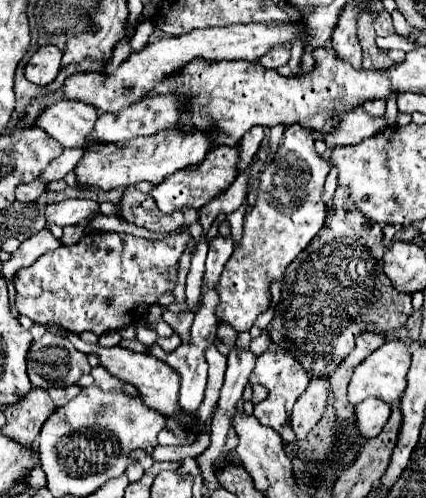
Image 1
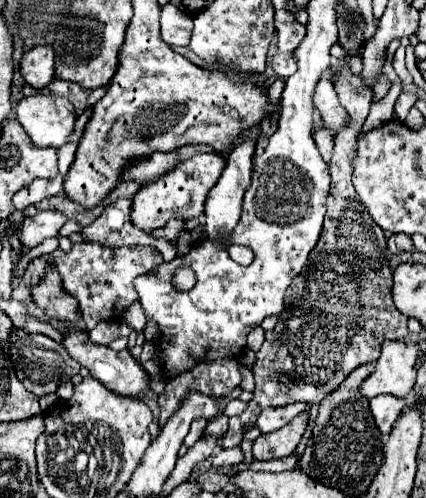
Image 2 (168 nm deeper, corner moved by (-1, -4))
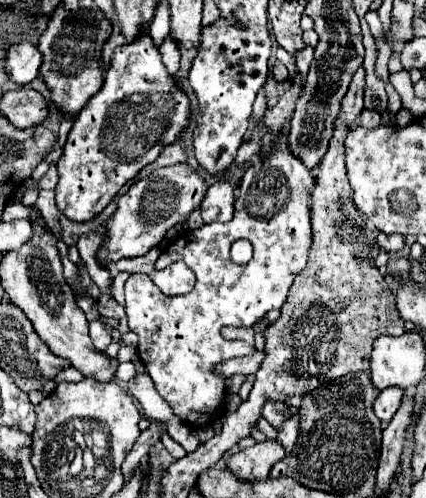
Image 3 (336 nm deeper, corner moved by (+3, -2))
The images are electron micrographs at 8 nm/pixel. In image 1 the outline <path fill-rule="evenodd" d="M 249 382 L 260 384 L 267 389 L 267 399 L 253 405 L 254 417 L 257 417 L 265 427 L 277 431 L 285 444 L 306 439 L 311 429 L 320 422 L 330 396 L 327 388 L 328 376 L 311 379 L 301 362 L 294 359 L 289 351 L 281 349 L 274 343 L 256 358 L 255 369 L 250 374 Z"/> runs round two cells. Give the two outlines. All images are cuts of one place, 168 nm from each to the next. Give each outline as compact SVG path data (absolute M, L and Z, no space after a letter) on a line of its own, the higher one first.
M271 343L270 348L256 358L255 369L250 374L249 382L266 387L267 399L253 405L253 415L260 420L262 425L277 431L285 444L297 442L294 431L289 426L291 411L298 398L306 392L311 380L309 372L302 367L301 362L294 359L289 351L281 349L274 343Z
M328 376L313 378L292 408L289 426L294 431L297 440L306 439L311 429L320 422L320 418L326 410L327 399L329 399Z

